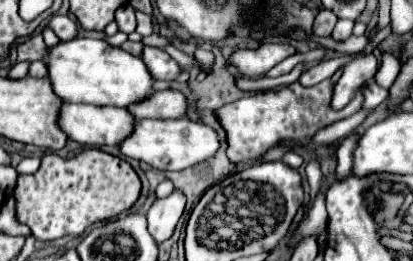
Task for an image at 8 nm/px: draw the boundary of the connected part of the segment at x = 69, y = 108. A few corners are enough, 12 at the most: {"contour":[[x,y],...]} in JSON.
{"contour":[[67,104],[63,132],[87,146],[119,146],[133,114],[119,106]]}

